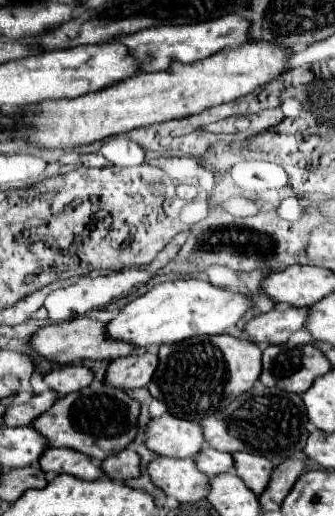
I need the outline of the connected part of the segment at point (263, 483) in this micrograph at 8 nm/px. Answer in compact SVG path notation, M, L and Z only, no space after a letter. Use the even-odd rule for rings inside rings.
M234 453L232 457L236 461L236 475L240 475L240 479L248 483L248 487L256 495L260 495L260 491L268 487L268 479L274 471L274 463L266 457L250 455L250 453Z

